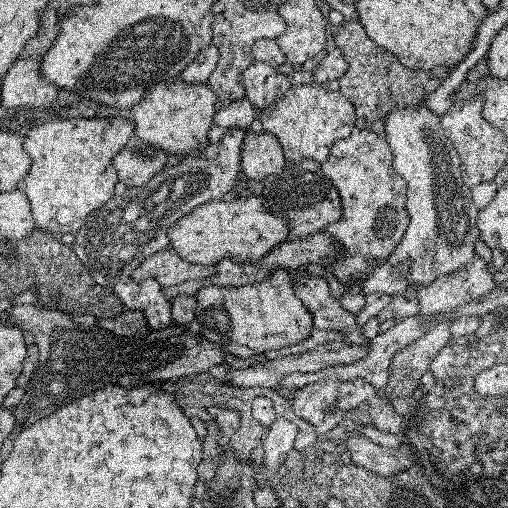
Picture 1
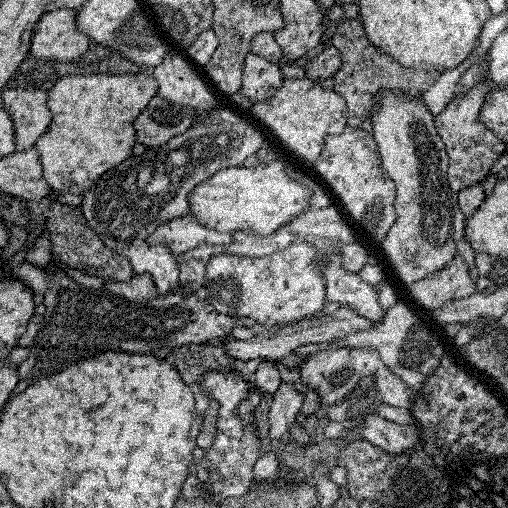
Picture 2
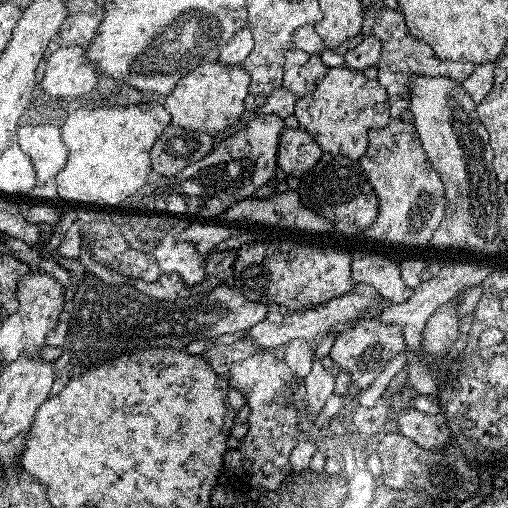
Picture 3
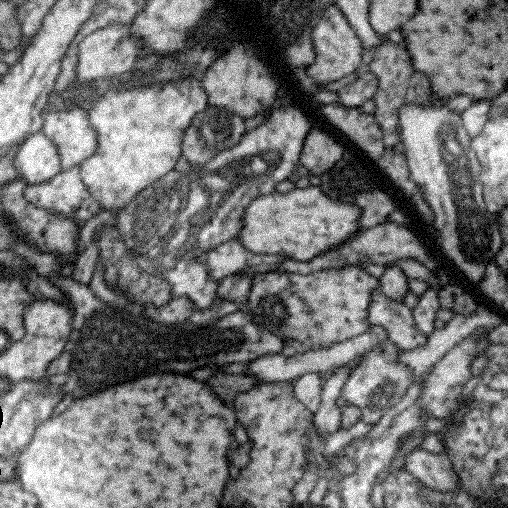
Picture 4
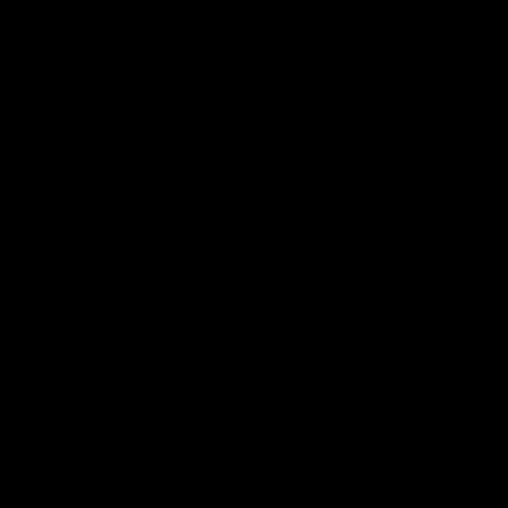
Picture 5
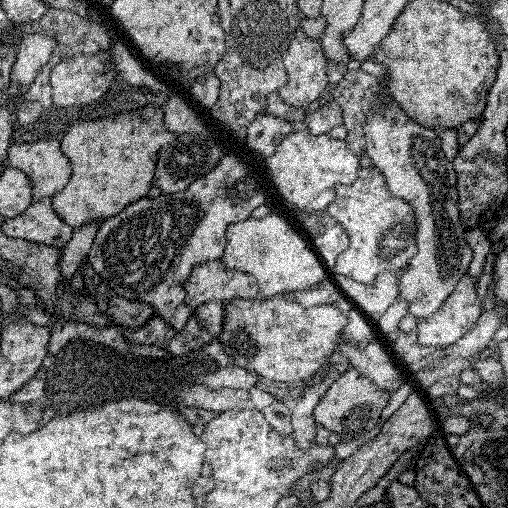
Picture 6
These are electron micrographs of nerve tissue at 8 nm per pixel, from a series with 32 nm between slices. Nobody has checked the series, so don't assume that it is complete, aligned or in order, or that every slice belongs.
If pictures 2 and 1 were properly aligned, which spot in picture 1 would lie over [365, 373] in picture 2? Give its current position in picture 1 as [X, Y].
[356, 402]

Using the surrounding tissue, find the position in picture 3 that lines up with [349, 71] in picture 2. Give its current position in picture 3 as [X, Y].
[390, 60]

